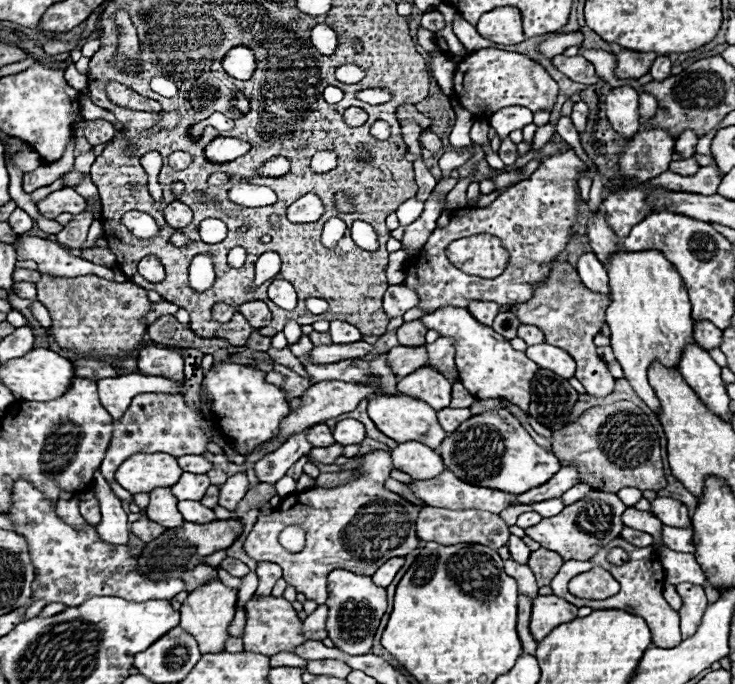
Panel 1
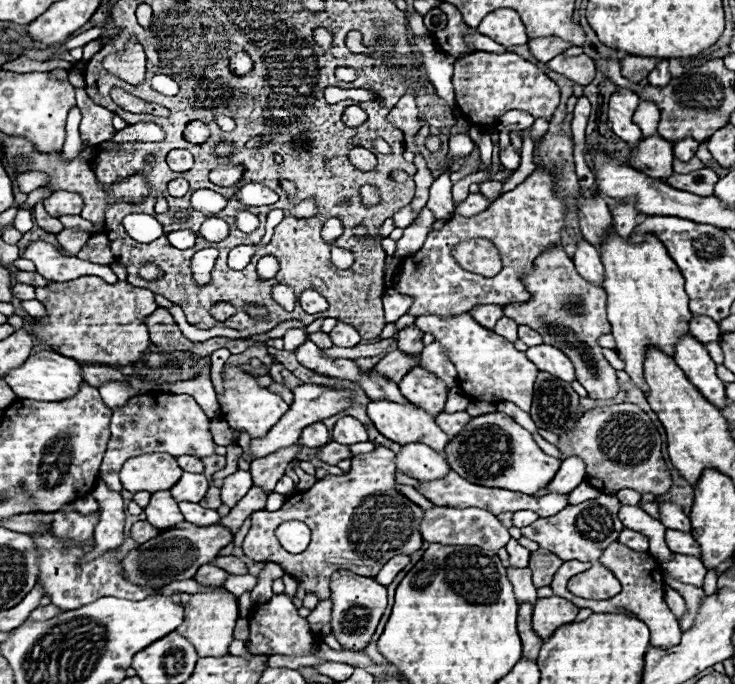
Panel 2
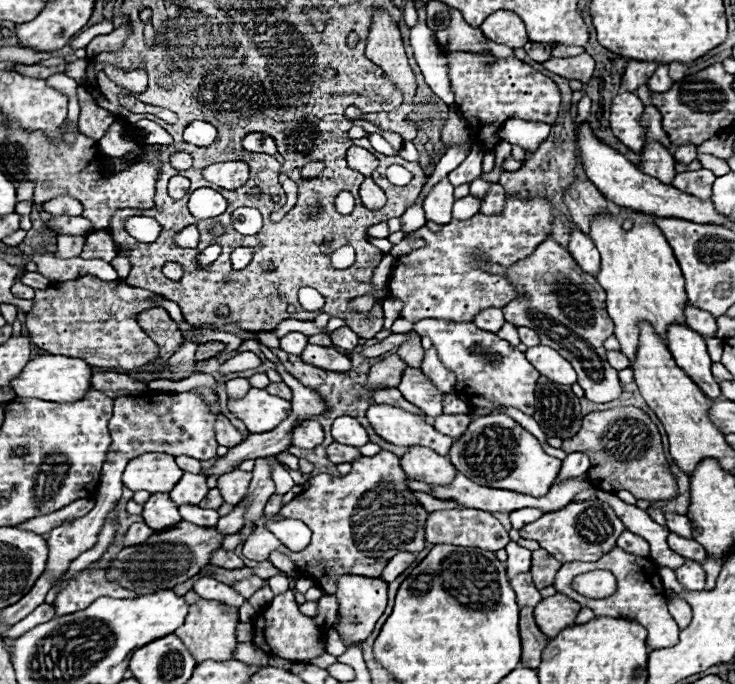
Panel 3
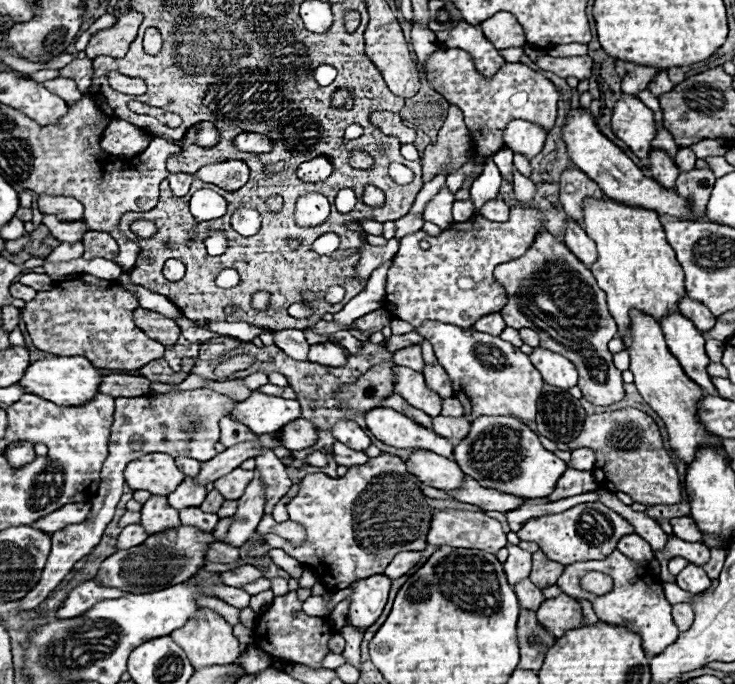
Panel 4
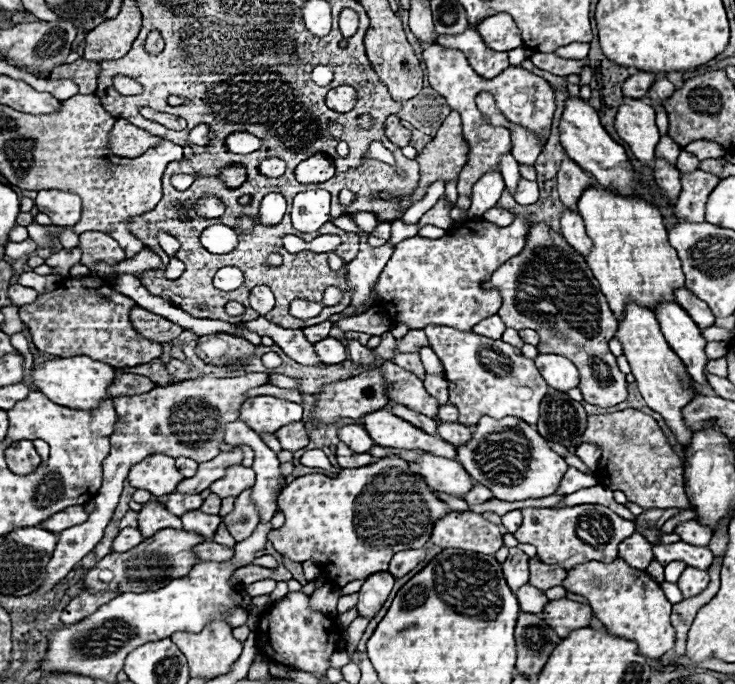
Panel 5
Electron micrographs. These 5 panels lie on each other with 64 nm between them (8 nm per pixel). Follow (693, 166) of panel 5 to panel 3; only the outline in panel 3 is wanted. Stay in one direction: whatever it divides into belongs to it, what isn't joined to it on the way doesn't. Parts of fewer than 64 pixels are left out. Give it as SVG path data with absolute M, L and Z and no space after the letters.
M682 144L682 146L678 146L676 152L674 152L674 158L680 164L690 164L692 160L696 160L696 146L694 144Z

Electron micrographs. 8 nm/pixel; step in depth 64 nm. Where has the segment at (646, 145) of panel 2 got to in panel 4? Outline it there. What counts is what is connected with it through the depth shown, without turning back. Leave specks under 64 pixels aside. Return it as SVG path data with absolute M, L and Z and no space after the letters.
M652 148L648 154L648 168L652 172L652 176L664 186L664 188L674 188L674 182L680 174L678 166L674 164L674 160L664 152L664 150L656 150Z

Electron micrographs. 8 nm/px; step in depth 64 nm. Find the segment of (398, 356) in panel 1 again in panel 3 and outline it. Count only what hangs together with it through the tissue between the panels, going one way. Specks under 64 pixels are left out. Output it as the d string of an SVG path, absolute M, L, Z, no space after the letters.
M396 354L380 360L378 364L374 364L368 372L368 382L366 388L372 390L376 386L398 386L402 372L406 370L406 362L400 360Z

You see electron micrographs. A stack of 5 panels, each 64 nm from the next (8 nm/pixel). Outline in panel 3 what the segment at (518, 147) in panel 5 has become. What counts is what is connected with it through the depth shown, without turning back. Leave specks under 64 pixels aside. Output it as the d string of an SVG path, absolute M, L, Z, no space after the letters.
M508 120L498 134L510 144L518 144L524 150L534 152L542 144L542 140L546 140L548 132L550 132L550 124L544 124L544 122Z

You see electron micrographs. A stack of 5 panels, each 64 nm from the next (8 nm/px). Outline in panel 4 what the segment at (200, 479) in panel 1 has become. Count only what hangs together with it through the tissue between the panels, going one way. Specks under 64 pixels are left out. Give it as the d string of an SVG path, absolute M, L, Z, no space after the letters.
M186 476L182 480L182 484L178 484L178 488L168 494L168 502L176 510L200 506L204 498L206 498L206 486L194 482L192 476Z

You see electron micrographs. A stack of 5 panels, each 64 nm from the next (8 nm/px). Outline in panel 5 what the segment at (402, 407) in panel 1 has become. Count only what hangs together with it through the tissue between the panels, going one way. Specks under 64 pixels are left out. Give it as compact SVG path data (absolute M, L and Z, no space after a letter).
M376 410L364 416L364 426L370 438L378 446L390 446L400 450L424 450L444 458L456 458L456 446L448 444L442 438L430 436L424 430L412 426L390 410Z

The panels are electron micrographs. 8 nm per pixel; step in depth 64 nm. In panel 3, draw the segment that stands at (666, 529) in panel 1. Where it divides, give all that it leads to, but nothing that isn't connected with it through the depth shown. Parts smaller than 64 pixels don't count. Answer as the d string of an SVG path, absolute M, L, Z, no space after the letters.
M670 532L668 546L670 546L670 550L674 550L676 554L680 554L684 558L692 558L692 560L700 560L700 562L706 560L706 550L692 538L682 538L682 536Z

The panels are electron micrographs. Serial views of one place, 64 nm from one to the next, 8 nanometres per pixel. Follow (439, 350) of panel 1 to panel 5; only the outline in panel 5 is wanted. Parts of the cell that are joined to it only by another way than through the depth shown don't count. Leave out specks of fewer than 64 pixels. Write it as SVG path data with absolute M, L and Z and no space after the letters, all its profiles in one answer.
M426 374L424 386L434 398L438 398L440 406L448 402L448 380L442 374Z

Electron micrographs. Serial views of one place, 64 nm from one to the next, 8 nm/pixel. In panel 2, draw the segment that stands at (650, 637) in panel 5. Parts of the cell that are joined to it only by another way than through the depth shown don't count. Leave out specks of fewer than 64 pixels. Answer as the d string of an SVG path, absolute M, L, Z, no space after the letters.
M612 542L606 552L600 556L600 564L610 568L614 572L614 576L620 580L622 584L622 592L608 598L608 600L584 600L578 598L574 594L568 592L566 582L580 572L590 570L590 562L578 562L578 560L568 560L560 566L560 570L554 574L554 580L550 584L550 588L554 590L554 594L570 600L572 604L576 604L578 608L590 608L592 612L616 612L616 614L628 614L634 618L640 618L648 624L650 628L650 644L656 648L672 648L680 642L680 624L678 618L672 614L672 610L668 608L668 604L664 602L664 576L662 576L662 568L660 562L650 554L650 552L634 552L628 546L620 544L620 542Z

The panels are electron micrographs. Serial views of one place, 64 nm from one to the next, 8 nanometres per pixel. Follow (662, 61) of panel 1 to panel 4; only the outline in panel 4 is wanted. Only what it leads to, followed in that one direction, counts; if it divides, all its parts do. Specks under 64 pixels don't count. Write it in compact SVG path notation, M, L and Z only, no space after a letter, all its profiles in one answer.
M658 70L658 74L654 76L654 80L648 84L648 90L654 94L654 96L660 96L664 92L670 92L674 88L674 84L668 80L668 74L666 70Z

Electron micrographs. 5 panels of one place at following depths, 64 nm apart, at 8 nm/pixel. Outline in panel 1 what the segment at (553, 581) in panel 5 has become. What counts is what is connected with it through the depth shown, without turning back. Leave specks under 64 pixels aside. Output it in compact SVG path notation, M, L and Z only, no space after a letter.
M540 548L540 550L532 552L530 558L528 558L528 566L536 574L536 582L540 586L548 586L550 580L558 574L558 568L562 564L564 564L564 560L556 552L546 550L546 548Z

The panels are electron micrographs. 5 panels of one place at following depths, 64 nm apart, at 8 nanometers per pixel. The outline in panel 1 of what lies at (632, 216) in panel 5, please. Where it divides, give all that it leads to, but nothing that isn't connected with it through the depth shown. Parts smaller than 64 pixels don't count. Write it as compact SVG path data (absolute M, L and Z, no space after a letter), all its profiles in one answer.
M618 250L610 258L606 268L610 276L610 298L612 298L606 310L606 322L612 332L614 356L622 364L624 378L630 382L634 392L658 416L660 402L652 386L648 384L648 368L654 362L660 362L666 368L678 368L682 350L688 344L696 344L694 340L690 340L694 334L694 320L690 318L690 300L686 288L674 266L658 250L644 250L644 252Z

